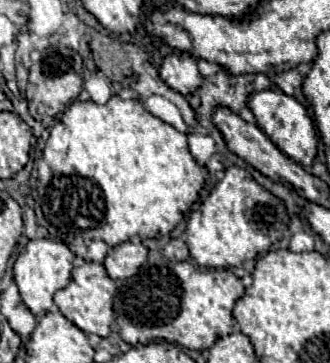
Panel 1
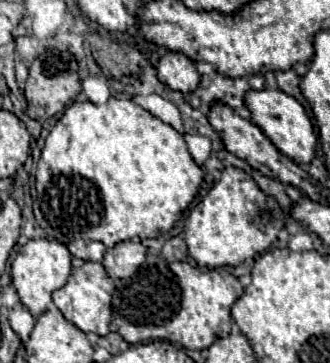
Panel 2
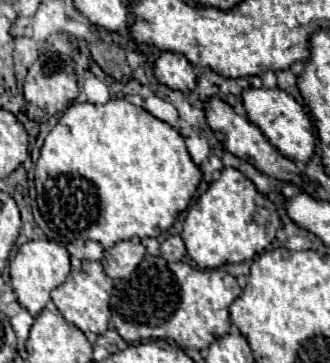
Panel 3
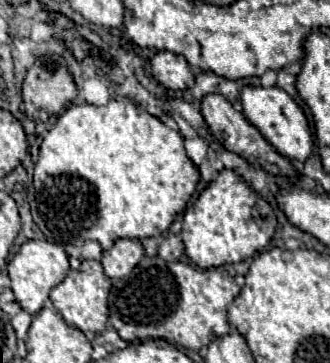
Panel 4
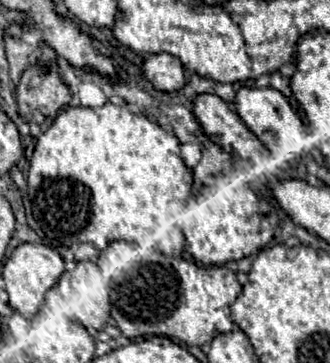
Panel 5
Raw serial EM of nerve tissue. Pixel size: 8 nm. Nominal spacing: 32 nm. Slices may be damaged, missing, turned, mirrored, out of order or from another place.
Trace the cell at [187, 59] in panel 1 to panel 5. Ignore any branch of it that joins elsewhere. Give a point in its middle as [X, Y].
[167, 75]

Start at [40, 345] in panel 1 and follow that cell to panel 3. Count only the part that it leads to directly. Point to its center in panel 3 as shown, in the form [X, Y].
[56, 351]

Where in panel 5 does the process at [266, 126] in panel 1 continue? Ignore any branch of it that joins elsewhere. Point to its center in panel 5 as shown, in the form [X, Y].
[265, 112]

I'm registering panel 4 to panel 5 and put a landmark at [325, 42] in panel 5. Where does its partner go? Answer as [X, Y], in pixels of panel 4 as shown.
[329, 39]

